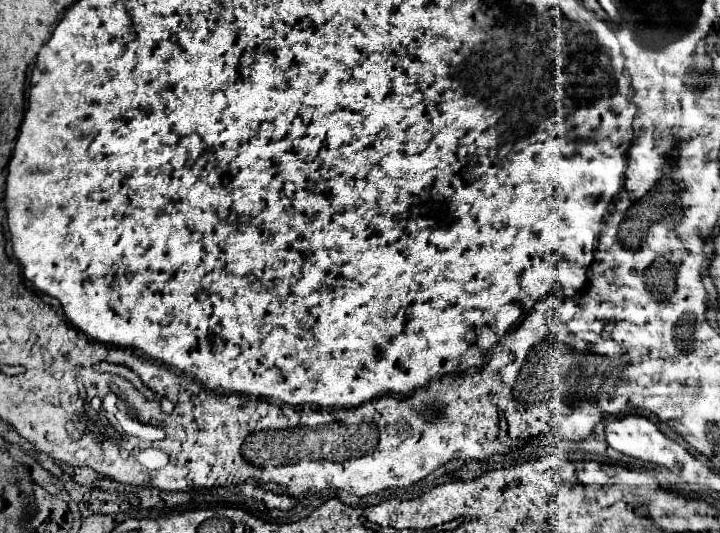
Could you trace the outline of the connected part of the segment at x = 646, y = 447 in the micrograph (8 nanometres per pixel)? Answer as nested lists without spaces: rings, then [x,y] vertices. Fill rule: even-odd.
[[[631,412],[631,414],[625,414],[621,420],[613,420],[605,426],[605,436],[607,436],[607,444],[611,448],[615,448],[617,452],[625,454],[625,456],[631,456],[631,458],[637,458],[637,460],[647,460],[647,462],[653,462],[666,468],[673,468],[673,466],[679,466],[683,459],[695,458],[684,447],[673,442],[671,438],[667,438],[659,428],[657,424],[653,424],[645,414],[641,412]]]

